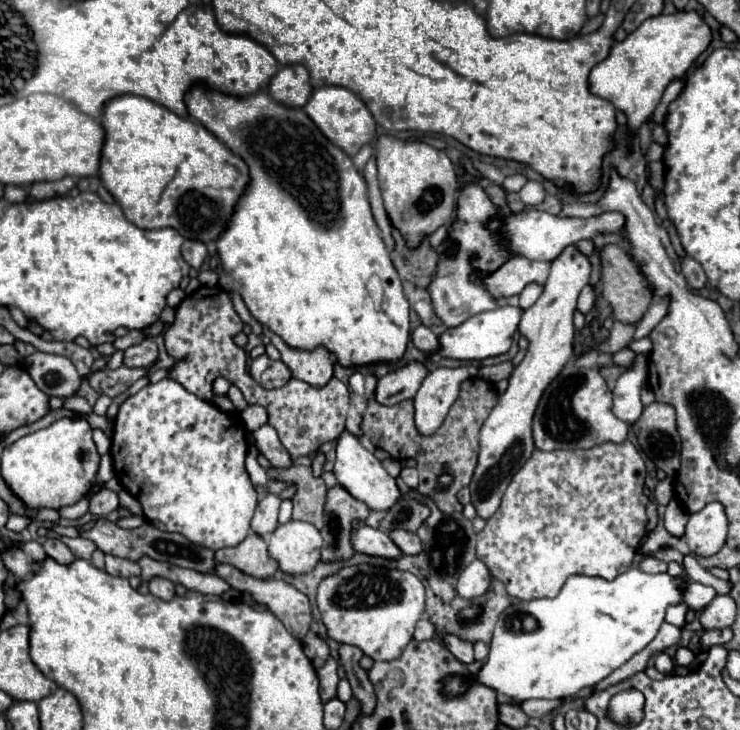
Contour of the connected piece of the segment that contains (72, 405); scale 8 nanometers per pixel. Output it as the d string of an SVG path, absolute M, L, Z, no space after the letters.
M78 395L65 399L63 408L68 408L69 410L81 414L89 414L93 412L93 408L89 402L85 398Z

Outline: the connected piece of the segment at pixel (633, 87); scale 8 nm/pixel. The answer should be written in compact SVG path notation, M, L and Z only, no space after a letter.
M680 10L676 14L660 14L648 18L628 34L624 42L616 42L610 56L594 66L590 72L590 90L610 100L618 110L626 112L628 126L638 130L658 106L666 86L672 80L682 78L696 58L710 46L712 32L704 18L694 10Z

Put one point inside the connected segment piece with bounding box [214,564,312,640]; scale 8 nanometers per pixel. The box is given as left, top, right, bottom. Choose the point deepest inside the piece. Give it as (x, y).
(284, 601)

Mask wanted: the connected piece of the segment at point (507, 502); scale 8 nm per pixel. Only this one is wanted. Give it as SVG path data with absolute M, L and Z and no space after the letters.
M626 440L622 444L602 444L602 446L596 446L596 448L590 448L590 450L554 450L554 452L542 452L542 450L534 450L534 454L530 456L530 460L516 472L516 476L512 478L504 498L502 498L502 504L498 508L498 512L488 518L486 526L482 532L478 532L478 546L476 546L476 554L478 554L478 560L482 560L492 576L496 580L500 580L508 594L518 598L518 600L534 600L534 598L556 598L560 588L564 586L566 578L568 576L574 576L574 574L584 574L584 576L600 576L604 580L614 580L618 574L626 572L630 566L632 566L632 560L634 560L634 554L636 554L636 548L638 548L638 542L640 538L644 536L644 530L646 530L646 504L648 504L648 498L644 496L644 482L646 482L646 466L644 466L644 460L640 458L638 450Z

